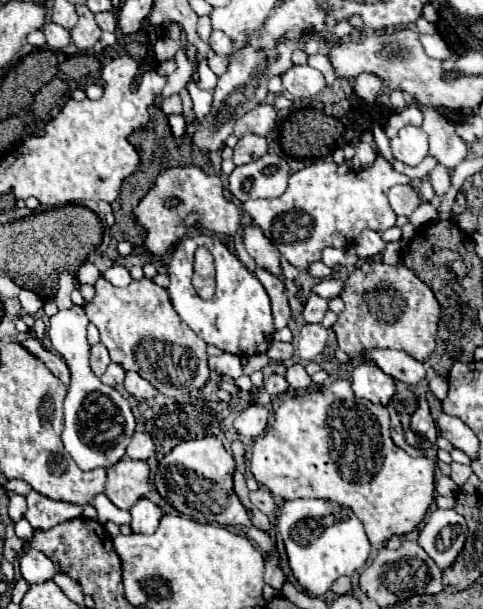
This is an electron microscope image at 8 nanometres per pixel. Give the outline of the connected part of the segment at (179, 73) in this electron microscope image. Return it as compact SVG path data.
M178 51L176 57L174 57L174 61L178 63L178 69L176 69L176 73L172 73L172 75L166 77L166 85L164 85L162 91L154 97L154 103L156 103L156 105L162 105L162 101L164 101L166 97L170 97L170 95L178 93L182 87L186 87L188 81L190 81L190 77L192 77L194 67L192 67L192 63L184 57L184 51Z

